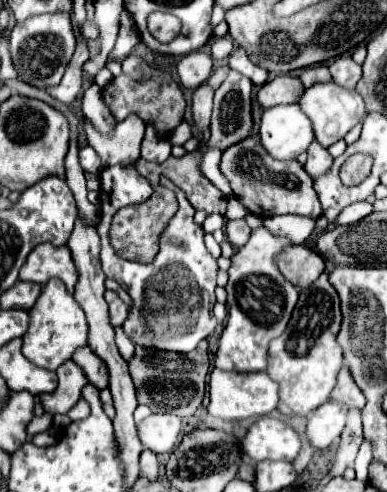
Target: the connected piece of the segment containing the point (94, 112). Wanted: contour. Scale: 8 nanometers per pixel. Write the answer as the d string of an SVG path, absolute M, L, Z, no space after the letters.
M93 82L85 92L83 92L83 114L95 124L99 132L111 132L115 126L115 118L109 116L105 110L105 104L101 100L101 88Z

